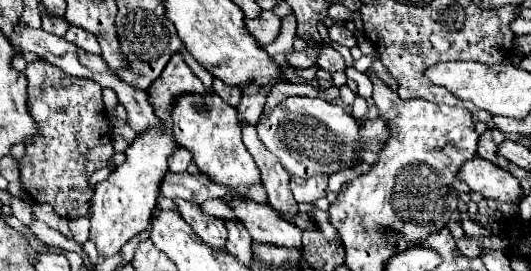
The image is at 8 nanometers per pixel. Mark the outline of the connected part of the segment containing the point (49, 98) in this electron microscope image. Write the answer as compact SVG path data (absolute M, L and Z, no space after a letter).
M51 69L49 73L51 73L49 77L27 77L29 79L27 105L31 117L39 127L39 139L27 143L25 157L19 161L19 171L23 189L31 195L33 201L49 203L59 217L73 221L77 217L87 215L87 203L93 195L89 177L97 169L109 165L115 149L111 145L109 119L105 117L105 107L103 107L103 89L91 79L75 79L69 75L63 77L63 73L57 69Z

